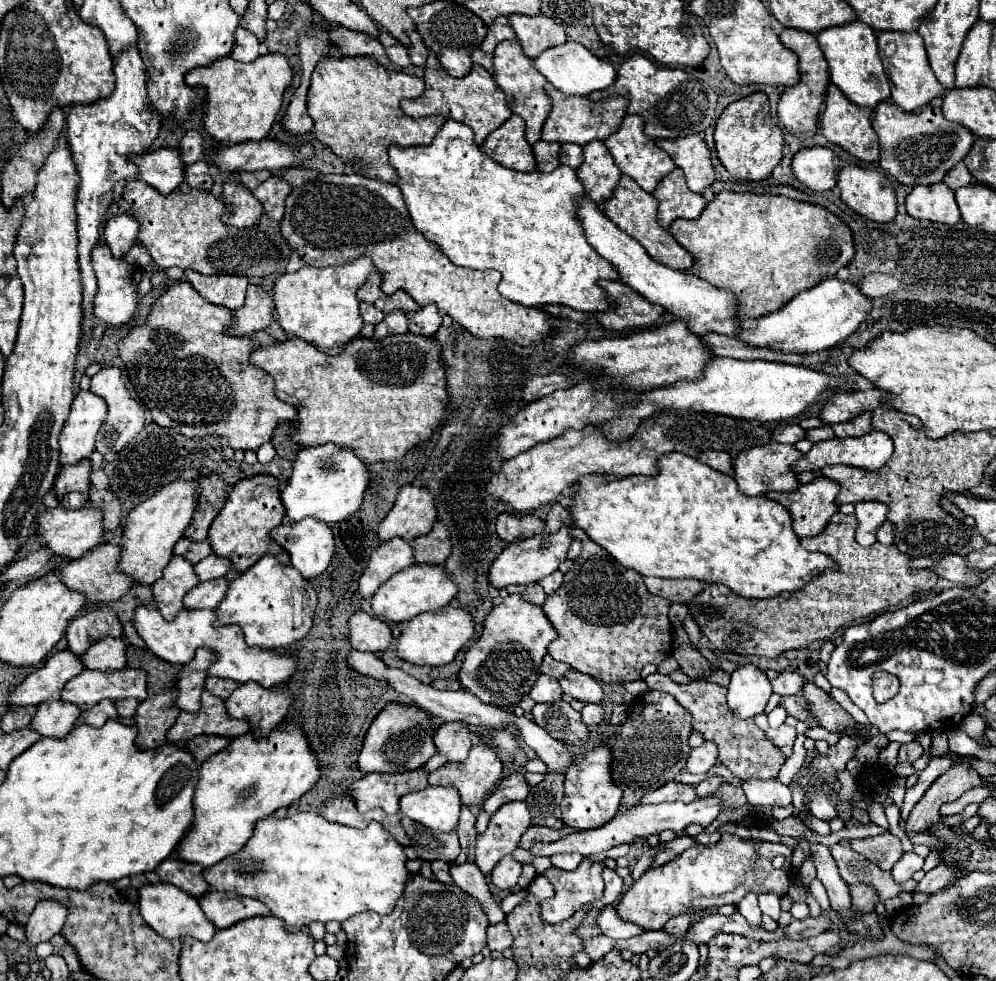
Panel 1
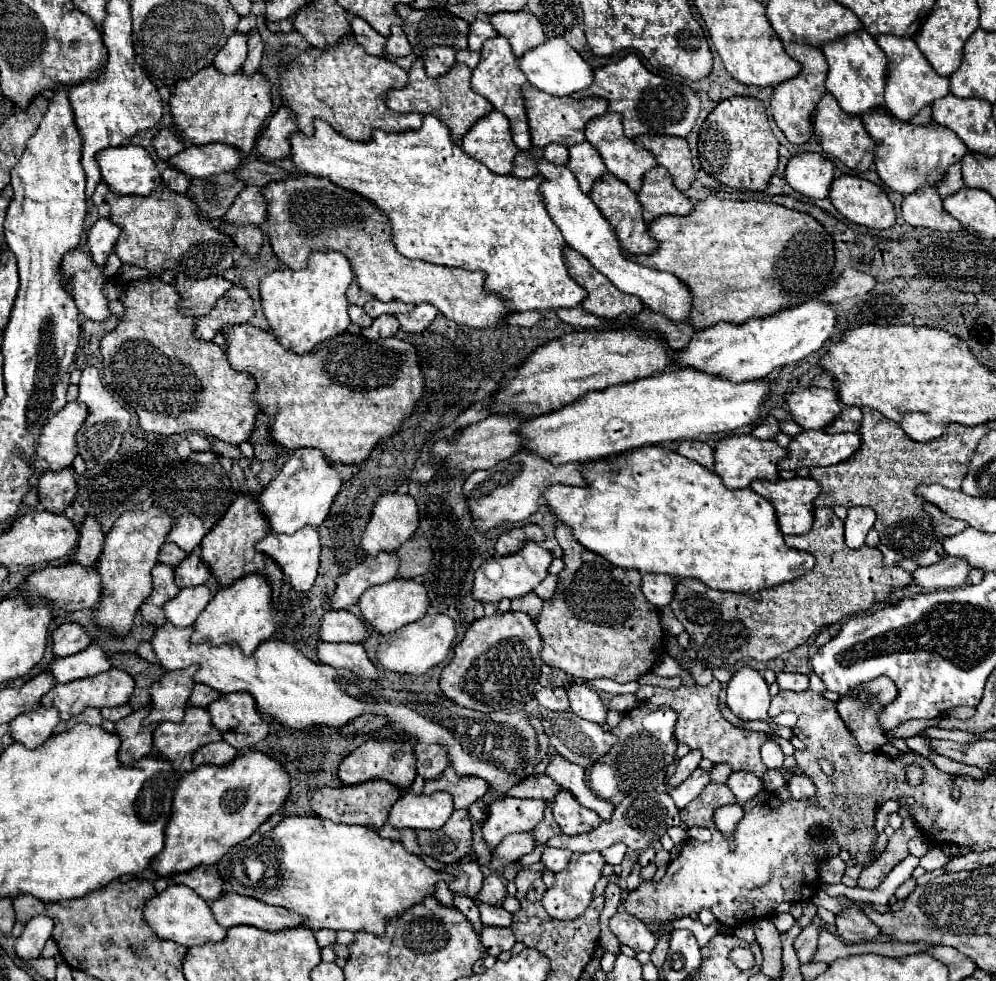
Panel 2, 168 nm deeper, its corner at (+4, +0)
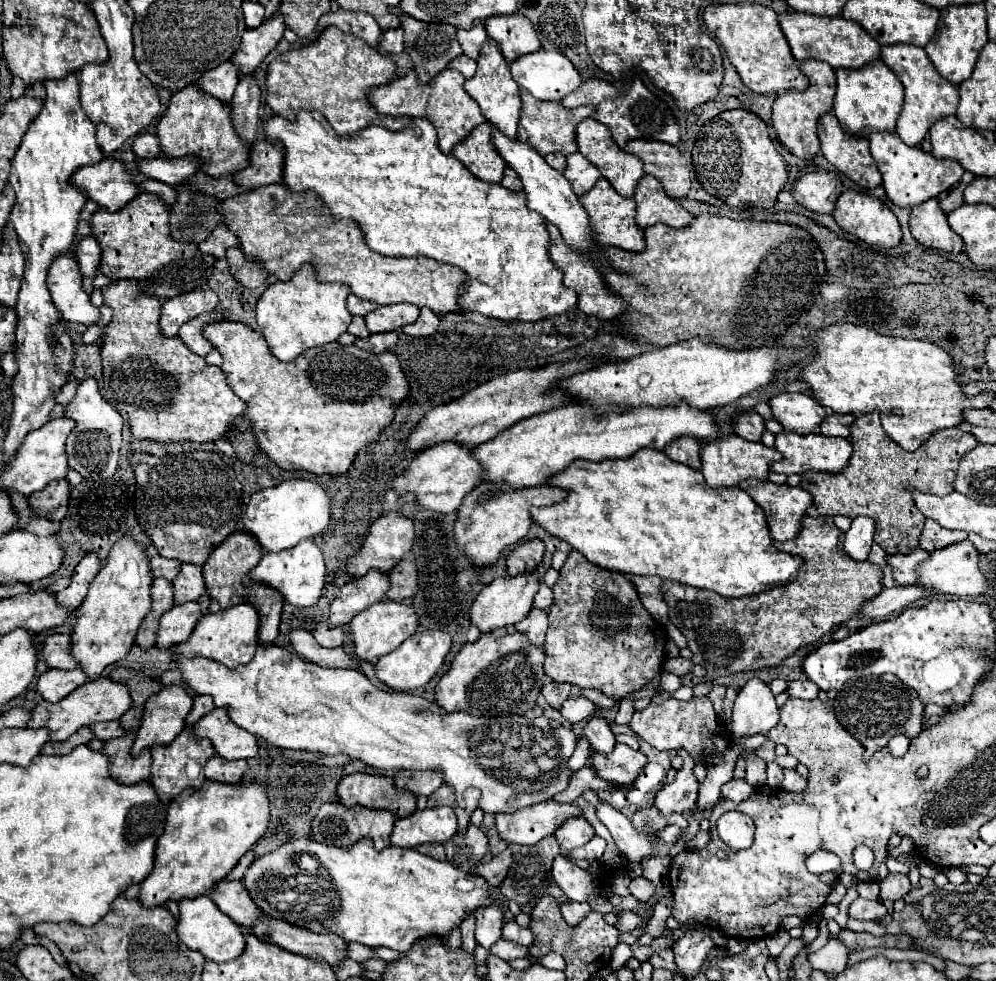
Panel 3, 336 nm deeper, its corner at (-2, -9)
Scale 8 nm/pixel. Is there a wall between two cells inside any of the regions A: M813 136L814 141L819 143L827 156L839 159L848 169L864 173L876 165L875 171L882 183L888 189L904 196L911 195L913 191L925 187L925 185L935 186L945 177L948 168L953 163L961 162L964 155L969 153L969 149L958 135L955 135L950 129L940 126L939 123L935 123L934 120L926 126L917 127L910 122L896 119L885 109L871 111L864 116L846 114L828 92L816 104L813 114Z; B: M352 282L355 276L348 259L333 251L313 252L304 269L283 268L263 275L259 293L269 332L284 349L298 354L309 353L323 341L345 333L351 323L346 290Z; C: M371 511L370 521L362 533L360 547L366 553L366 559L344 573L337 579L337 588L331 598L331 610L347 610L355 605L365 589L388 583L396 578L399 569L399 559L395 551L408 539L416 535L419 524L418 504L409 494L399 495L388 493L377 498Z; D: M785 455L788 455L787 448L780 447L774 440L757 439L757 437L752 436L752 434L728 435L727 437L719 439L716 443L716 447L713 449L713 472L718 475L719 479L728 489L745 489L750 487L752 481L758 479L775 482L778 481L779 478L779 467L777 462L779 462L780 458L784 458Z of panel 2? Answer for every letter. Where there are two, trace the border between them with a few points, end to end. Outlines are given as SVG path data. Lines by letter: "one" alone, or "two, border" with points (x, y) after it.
A: two, border (861, 116), (861, 122), (874, 144), (873, 165)
B: one
C: two, border (394, 553), (380, 551), (374, 556), (366, 556)
D: one

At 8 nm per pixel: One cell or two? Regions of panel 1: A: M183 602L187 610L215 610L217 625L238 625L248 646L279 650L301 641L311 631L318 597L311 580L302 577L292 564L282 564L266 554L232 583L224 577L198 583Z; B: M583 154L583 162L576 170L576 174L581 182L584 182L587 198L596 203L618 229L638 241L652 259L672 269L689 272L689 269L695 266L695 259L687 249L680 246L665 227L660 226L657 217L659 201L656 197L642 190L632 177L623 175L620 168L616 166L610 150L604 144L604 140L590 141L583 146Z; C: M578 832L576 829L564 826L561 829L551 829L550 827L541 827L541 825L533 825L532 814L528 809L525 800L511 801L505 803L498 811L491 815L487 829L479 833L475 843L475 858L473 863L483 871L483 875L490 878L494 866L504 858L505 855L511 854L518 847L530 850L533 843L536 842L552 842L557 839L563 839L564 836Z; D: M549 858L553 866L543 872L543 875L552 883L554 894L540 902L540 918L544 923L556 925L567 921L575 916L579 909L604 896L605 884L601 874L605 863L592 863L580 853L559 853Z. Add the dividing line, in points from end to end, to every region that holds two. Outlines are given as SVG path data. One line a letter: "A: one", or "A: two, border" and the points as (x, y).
A: two, border (230, 583), (223, 599), (215, 609)
B: two, border (622, 173), (615, 186), (614, 193), (602, 205), (602, 208)
C: two, border (532, 823), (519, 838), (519, 846)
D: two, border (584, 857), (573, 870), (563, 870), (553, 866)

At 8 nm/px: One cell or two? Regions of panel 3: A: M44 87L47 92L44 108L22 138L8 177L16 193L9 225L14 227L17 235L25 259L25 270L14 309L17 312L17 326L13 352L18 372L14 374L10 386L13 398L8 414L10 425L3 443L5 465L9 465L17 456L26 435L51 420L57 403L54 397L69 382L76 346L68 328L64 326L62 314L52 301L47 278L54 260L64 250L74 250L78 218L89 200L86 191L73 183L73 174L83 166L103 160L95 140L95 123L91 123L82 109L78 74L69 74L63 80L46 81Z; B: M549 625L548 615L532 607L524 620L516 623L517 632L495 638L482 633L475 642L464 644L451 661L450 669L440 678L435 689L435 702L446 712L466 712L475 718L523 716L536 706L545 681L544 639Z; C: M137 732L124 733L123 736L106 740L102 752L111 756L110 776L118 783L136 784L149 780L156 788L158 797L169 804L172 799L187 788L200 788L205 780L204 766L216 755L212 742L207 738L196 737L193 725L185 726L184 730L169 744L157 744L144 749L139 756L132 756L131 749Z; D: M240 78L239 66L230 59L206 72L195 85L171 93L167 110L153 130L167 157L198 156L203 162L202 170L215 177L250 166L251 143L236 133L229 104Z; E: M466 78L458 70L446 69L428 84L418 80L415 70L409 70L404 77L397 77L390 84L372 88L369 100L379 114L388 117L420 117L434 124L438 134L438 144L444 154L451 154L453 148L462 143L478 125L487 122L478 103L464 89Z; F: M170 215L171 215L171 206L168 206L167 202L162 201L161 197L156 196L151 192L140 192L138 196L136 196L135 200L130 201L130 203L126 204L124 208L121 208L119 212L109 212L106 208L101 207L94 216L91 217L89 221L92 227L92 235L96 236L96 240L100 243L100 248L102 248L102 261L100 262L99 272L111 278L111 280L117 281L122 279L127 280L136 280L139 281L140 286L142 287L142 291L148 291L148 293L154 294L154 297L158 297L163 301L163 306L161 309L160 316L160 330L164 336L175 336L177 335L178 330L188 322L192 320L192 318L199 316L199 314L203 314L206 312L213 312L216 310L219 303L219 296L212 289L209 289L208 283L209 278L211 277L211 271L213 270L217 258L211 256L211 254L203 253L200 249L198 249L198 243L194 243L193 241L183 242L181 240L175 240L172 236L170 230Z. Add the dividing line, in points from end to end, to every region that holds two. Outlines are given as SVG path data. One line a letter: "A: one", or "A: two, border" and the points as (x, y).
A: one
B: two, border (517, 632), (523, 632), (532, 643), (542, 647)
C: two, border (150, 748), (151, 766), (149, 779)
D: two, border (196, 84), (207, 93), (228, 103)
E: one
F: two, border (206, 287), (185, 291), (168, 297), (163, 301)

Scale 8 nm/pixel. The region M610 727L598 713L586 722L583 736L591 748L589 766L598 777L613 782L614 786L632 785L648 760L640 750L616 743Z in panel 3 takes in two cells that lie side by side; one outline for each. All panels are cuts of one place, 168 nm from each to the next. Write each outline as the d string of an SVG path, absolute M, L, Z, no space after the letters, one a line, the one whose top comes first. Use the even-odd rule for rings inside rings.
M592 715L584 726L583 736L587 738L588 746L598 752L608 753L614 748L616 740L614 732L610 730L610 724L599 716Z
M616 743L611 752L603 753L590 749L590 765L598 777L608 782L613 782L614 786L629 786L634 783L636 777L640 775L644 766L648 762L646 755L640 750L634 750L623 743Z

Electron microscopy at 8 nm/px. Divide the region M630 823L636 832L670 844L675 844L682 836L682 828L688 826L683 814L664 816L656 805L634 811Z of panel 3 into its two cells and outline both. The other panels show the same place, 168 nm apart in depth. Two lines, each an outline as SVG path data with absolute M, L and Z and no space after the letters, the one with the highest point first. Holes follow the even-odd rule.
M656 805L634 811L633 816L630 818L630 823L636 832L651 836L655 840L659 839L659 833L663 828L675 825L675 827L682 829L688 826L683 814L670 813L669 816L664 816Z
M675 825L663 828L663 830L659 833L659 839L670 844L675 844L675 842L678 841L681 836L682 829L679 829L679 827L675 827Z

